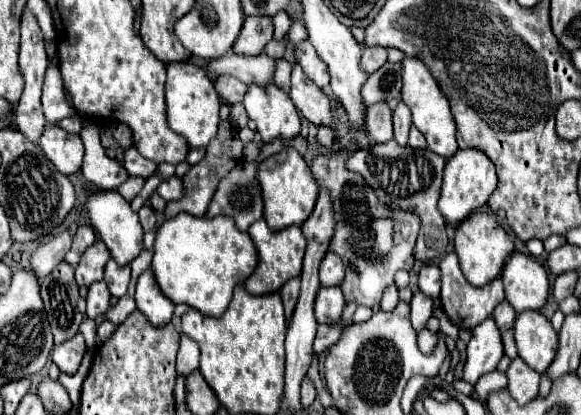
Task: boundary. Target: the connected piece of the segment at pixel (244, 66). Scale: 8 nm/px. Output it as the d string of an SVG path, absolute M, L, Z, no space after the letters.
M229 51L225 57L209 59L207 61L207 71L213 75L231 75L237 77L239 81L251 85L251 83L271 83L273 79L273 59L267 57L265 53L257 57L241 57Z

